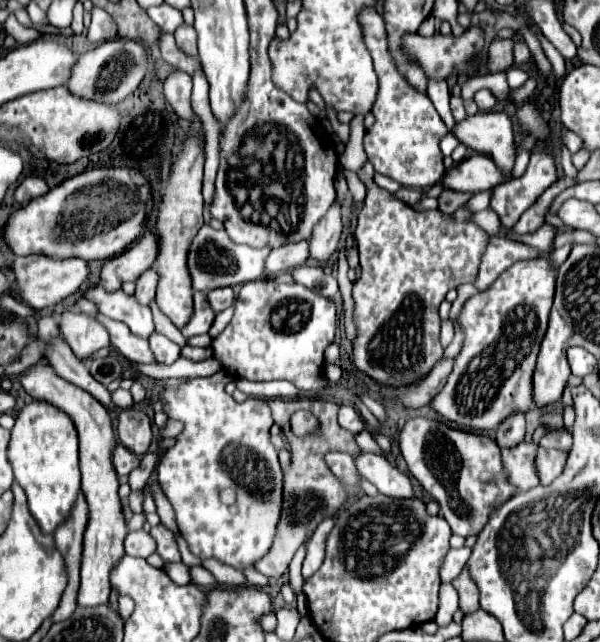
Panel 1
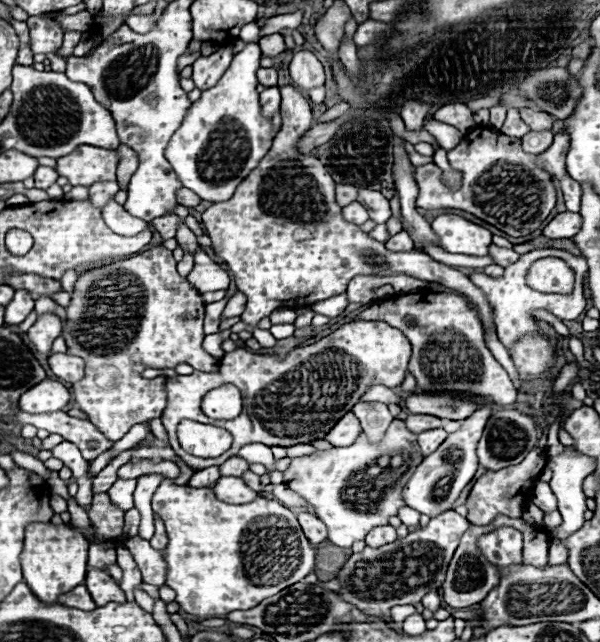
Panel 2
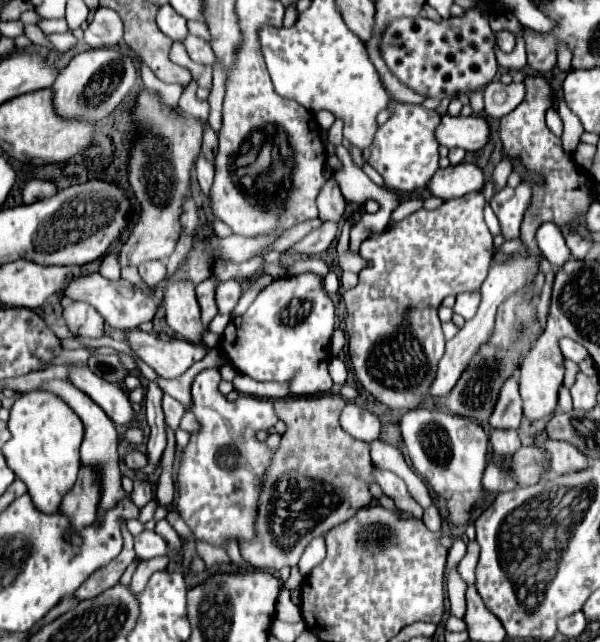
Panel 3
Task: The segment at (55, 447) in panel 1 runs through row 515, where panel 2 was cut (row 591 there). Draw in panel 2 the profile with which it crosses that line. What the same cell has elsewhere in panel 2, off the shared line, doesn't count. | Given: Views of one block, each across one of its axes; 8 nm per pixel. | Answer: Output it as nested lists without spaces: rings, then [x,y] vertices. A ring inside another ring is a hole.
[[[34,522],[26,528],[24,550],[20,556],[24,582],[30,586],[34,596],[44,604],[56,604],[60,594],[66,594],[80,586],[86,578],[86,562],[88,562],[88,546],[90,542],[70,526],[54,526]]]

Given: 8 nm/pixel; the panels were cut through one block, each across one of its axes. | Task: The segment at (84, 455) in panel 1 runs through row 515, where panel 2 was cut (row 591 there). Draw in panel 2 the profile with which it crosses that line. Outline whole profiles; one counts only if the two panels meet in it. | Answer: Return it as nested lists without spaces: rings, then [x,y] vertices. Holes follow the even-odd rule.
[[[90,568],[84,584],[86,584],[88,592],[92,594],[92,600],[96,602],[96,606],[104,606],[108,602],[118,602],[118,604],[126,602],[126,596],[120,590],[120,586],[104,570]]]

